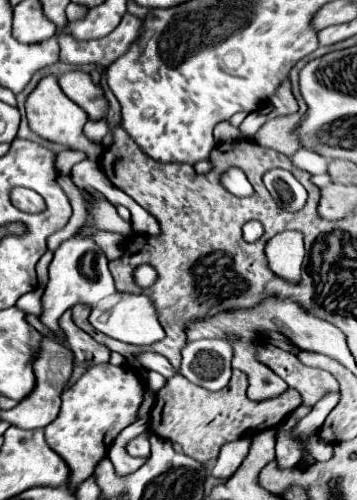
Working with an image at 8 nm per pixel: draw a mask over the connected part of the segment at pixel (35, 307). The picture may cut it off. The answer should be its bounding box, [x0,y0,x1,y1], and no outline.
[16,289,42,315]

